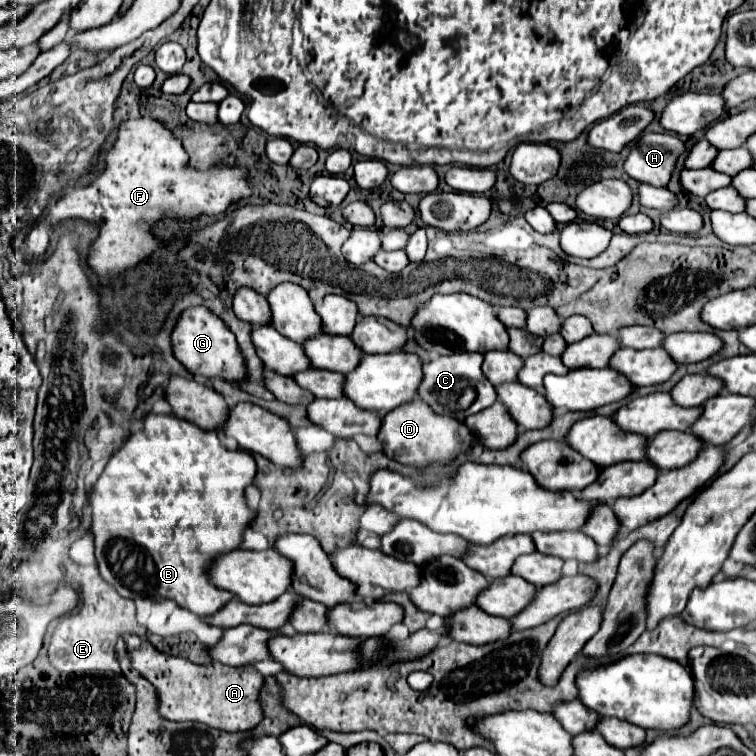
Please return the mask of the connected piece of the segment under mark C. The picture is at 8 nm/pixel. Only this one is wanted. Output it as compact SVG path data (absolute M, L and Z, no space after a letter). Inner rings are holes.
M459 352L459 354L451 354L451 356L441 356L441 358L435 358L427 364L423 364L425 378L419 388L419 398L425 404L429 404L437 414L445 414L455 420L465 420L467 416L489 408L491 404L495 404L497 394L495 394L495 388L491 386L491 382L485 378L481 364L483 364L483 354L479 354L479 352ZM467 390L475 392L471 402L467 402L463 398Z

